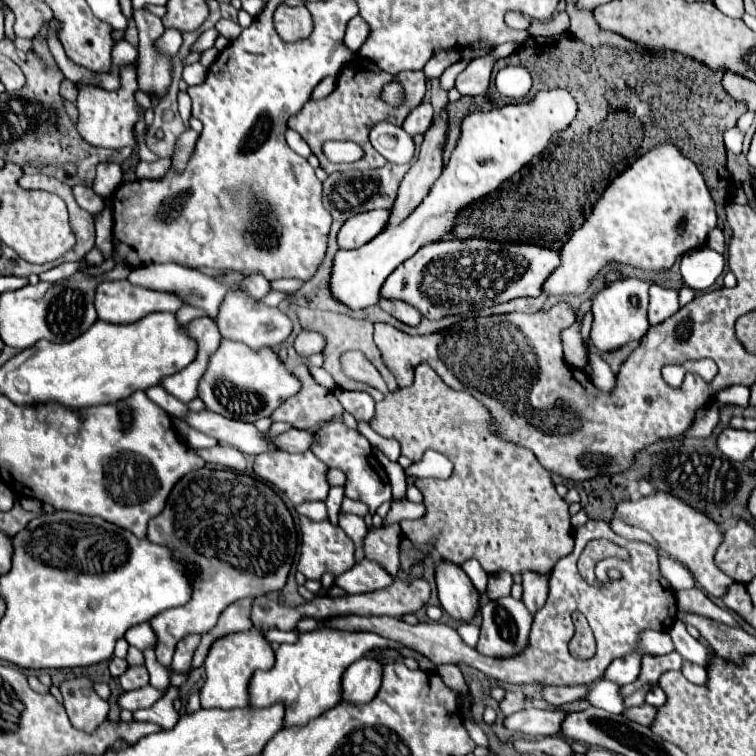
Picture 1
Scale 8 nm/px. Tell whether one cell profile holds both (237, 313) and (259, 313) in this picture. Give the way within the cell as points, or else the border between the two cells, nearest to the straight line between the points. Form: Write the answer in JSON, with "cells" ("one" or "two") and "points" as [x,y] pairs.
{"cells":"one","points":[[248,316]]}

